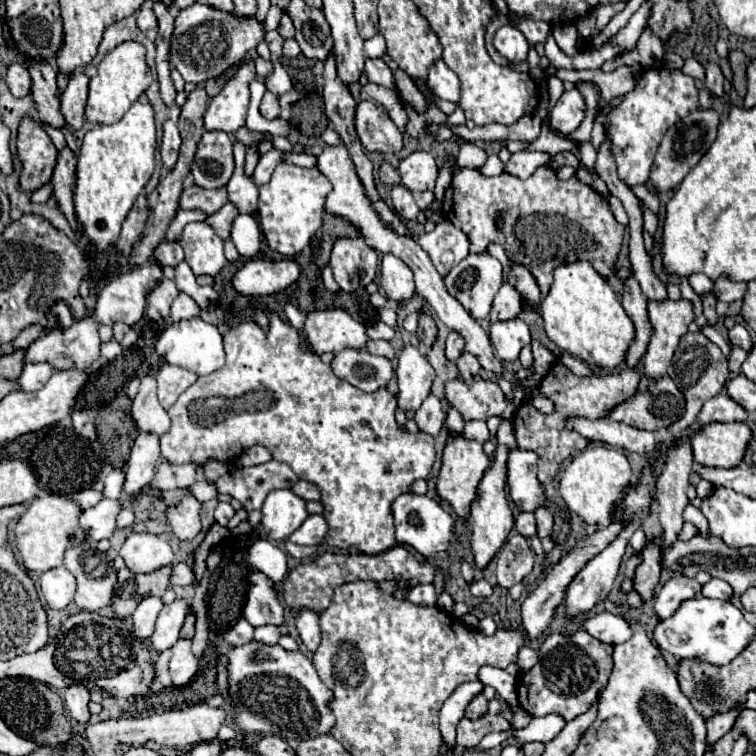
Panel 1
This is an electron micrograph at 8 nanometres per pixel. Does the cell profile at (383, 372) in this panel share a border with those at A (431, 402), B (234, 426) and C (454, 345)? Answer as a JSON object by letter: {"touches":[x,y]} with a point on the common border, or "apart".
{"A":"apart","B":{"touches":[351,383]},"C":"apart"}

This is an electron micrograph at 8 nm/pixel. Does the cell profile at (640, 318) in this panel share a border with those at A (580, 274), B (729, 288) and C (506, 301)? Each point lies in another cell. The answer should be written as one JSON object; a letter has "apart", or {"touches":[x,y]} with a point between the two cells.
{"A":{"touches":[633,327]},"B":"apart","C":"apart"}

